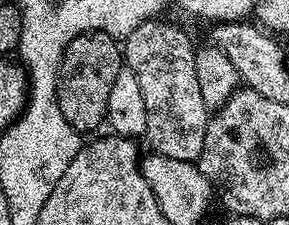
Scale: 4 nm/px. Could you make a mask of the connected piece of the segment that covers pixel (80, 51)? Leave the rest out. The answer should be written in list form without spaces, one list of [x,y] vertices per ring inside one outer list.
[[[96,31],[75,37],[61,56],[63,65],[60,67],[59,85],[56,88],[61,112],[69,121],[69,126],[80,135],[94,134],[94,129],[107,120],[109,91],[117,80],[119,70],[125,65],[120,42],[107,33]]]

